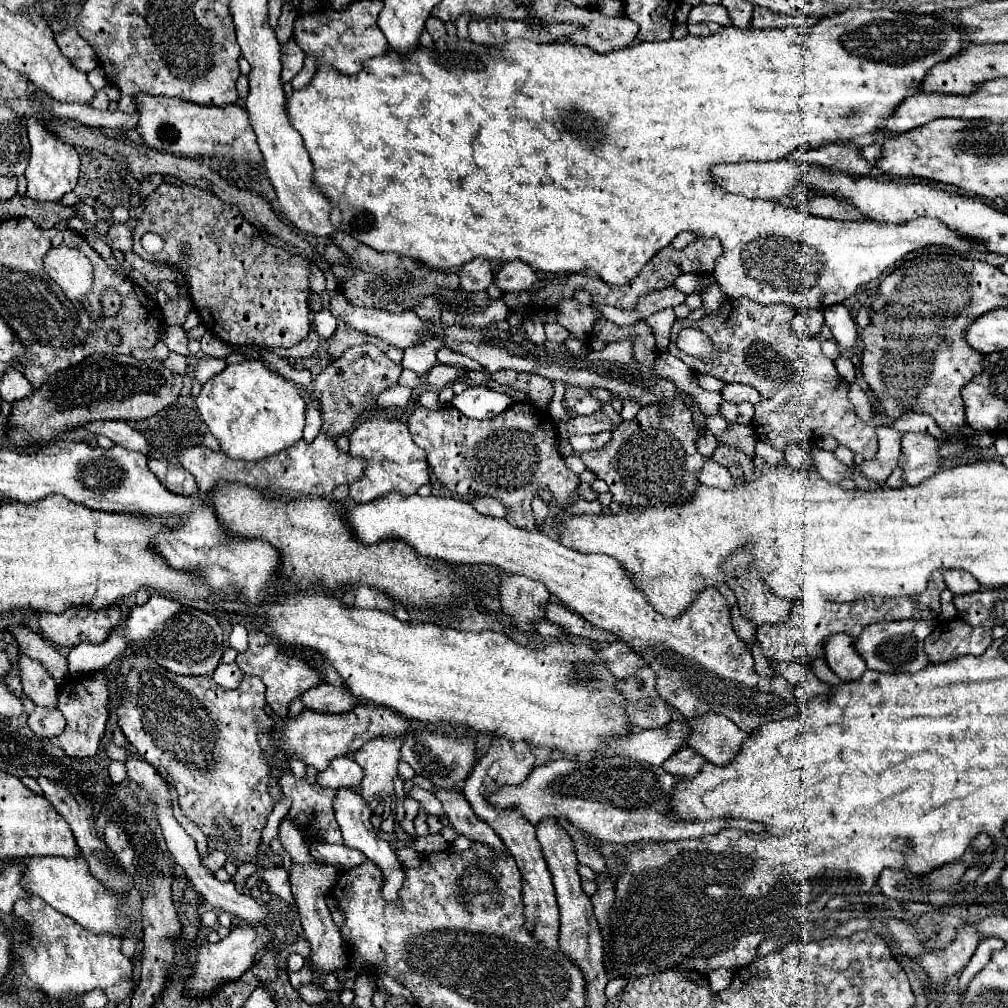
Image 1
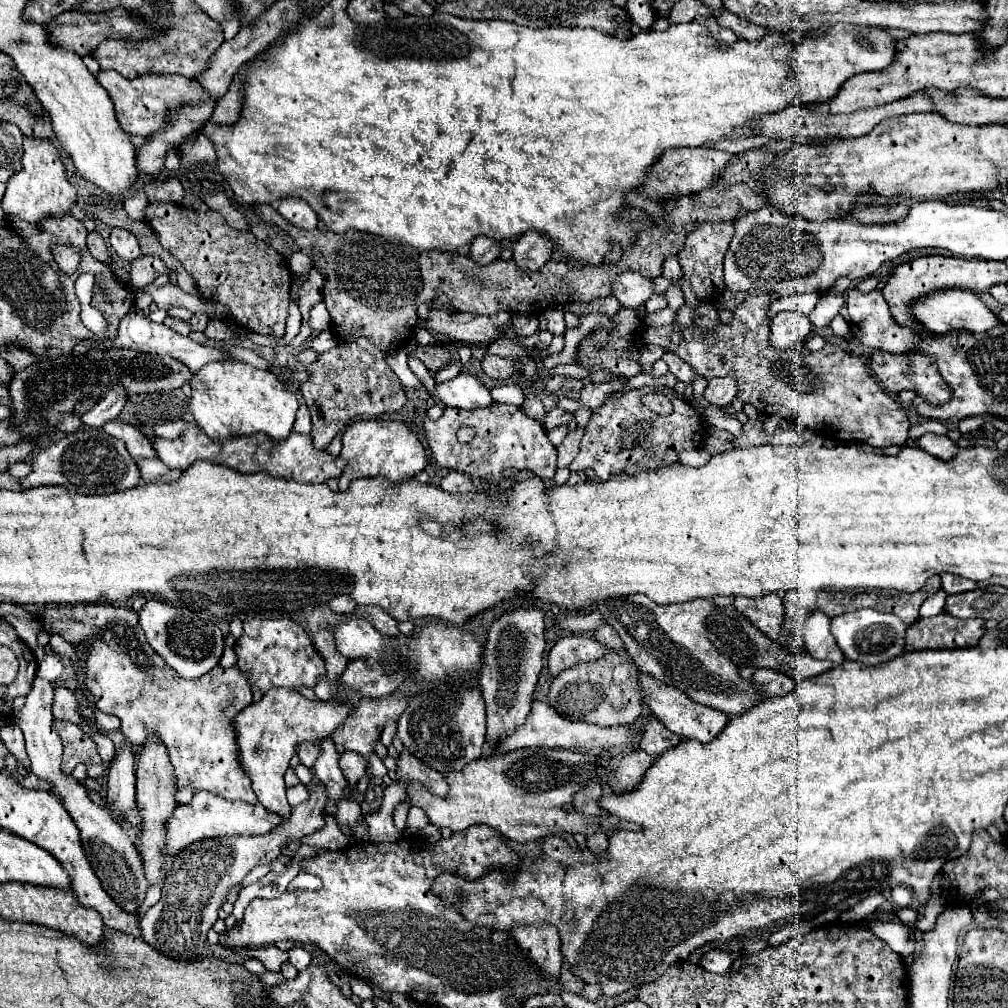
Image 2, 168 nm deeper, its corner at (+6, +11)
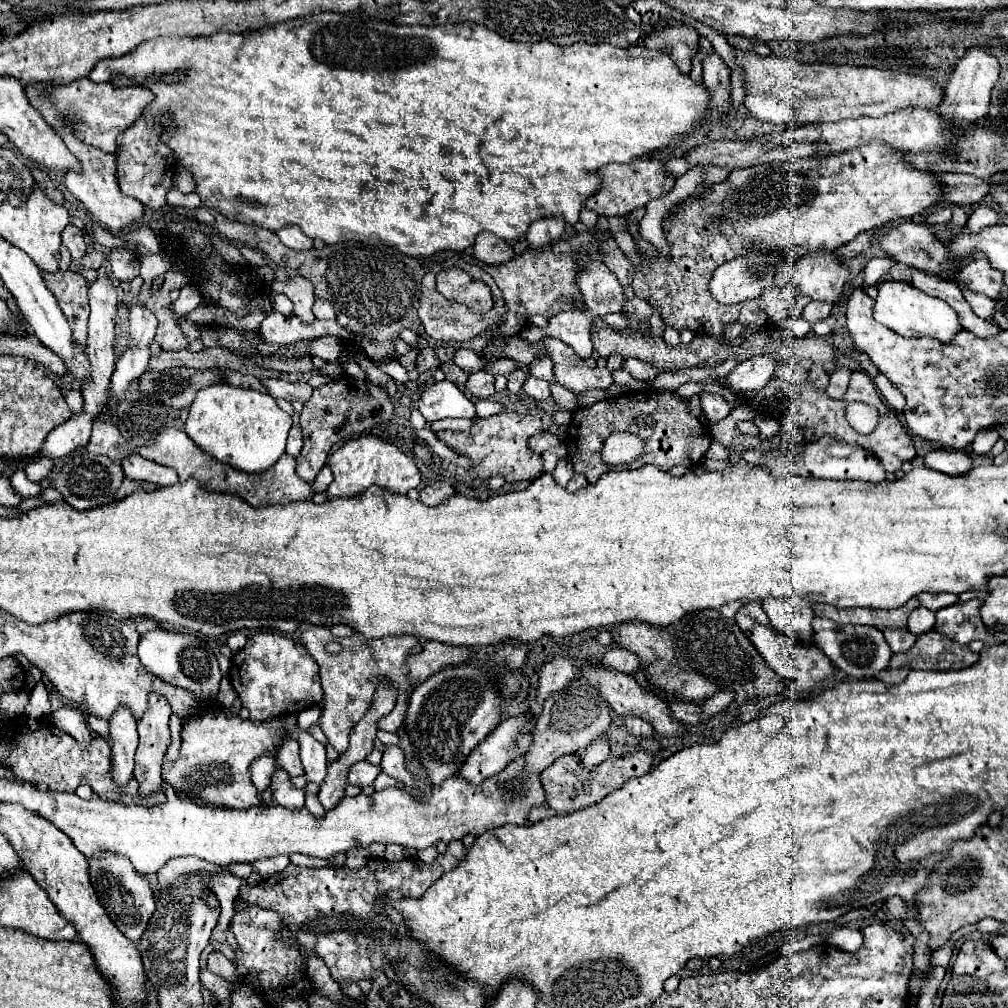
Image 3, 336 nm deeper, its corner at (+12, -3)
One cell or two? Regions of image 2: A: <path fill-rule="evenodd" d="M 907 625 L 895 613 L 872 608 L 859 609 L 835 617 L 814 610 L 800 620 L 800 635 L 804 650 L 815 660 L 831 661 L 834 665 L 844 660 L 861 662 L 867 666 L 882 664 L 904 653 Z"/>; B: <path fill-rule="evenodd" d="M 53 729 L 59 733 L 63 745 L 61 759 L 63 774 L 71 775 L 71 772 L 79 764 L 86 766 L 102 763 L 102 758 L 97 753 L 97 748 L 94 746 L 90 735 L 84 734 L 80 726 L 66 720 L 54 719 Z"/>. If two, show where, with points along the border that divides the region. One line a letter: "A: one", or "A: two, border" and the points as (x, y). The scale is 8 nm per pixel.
A: two, border (831, 617), (830, 633), (846, 659)
B: one

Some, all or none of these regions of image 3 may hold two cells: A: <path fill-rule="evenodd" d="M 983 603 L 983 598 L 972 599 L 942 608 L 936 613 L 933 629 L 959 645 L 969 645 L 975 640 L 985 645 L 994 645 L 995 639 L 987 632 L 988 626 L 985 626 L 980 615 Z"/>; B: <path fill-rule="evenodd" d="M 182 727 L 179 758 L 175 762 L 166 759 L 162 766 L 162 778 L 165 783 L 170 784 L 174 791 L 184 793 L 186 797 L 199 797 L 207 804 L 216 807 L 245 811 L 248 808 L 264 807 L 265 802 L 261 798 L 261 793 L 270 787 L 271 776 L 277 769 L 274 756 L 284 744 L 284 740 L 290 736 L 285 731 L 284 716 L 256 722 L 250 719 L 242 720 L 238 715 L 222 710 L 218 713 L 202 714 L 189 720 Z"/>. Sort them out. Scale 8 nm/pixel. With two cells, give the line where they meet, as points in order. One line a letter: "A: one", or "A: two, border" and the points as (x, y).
A: one
B: two, border (273, 757), (261, 756), (249, 767), (250, 780), (261, 792)

